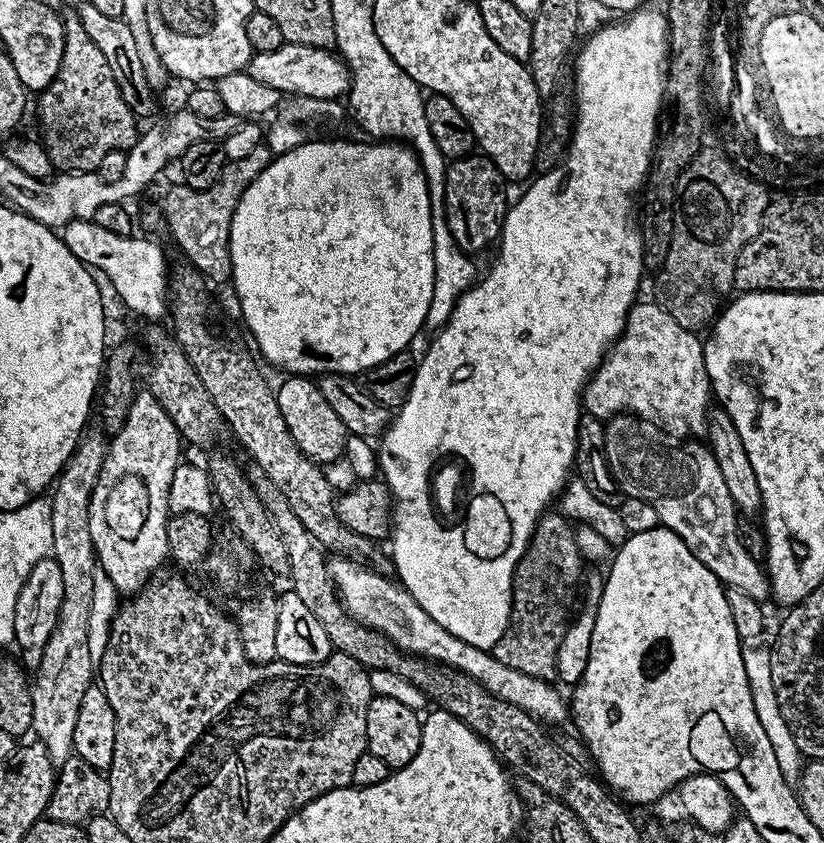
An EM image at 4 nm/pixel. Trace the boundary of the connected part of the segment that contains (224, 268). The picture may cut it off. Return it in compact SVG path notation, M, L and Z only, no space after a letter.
M262 142L254 146L251 154L245 154L237 160L229 160L224 165L218 182L214 182L214 186L206 190L194 190L182 182L176 182L176 185L164 196L163 223L172 231L177 246L188 255L185 256L187 263L198 269L205 280L213 285L227 285L232 279L232 259L228 239L236 203L240 201L242 194L246 194L246 190L256 181L258 174L262 174L262 170L266 170L266 166L271 164L273 159L267 143Z

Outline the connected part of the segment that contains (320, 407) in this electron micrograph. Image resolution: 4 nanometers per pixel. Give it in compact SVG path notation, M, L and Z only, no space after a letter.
M288 374L283 377L280 388L275 389L278 398L278 410L282 410L282 418L286 421L286 430L290 430L290 438L314 461L315 464L325 466L341 459L348 447L348 431L342 426L342 418L334 414L334 409L322 398L322 390L315 379Z

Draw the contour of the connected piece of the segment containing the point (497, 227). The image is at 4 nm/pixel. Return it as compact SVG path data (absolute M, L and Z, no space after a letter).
M483 154L463 156L449 163L444 177L444 213L450 226L450 234L454 234L454 242L458 242L460 249L467 254L480 252L487 244L495 245L499 241L504 219L510 207L509 185L498 170L498 166L490 157Z

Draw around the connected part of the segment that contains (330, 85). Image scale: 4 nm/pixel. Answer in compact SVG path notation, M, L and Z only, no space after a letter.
M285 42L278 50L257 52L248 60L247 69L254 82L263 82L274 86L285 97L303 98L305 100L340 100L347 97L352 86L352 74L348 65L335 51L301 44Z

